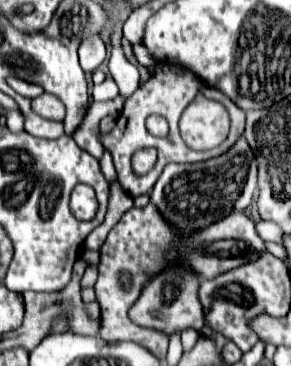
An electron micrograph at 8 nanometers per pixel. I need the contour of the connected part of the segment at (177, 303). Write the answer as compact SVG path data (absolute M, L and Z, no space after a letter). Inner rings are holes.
M173 266L143 288L139 300L129 310L129 318L139 326L165 332L167 336L173 336L187 328L201 330L205 324L203 324L203 310L199 304L197 290L199 290L199 278L191 274L187 268Z

